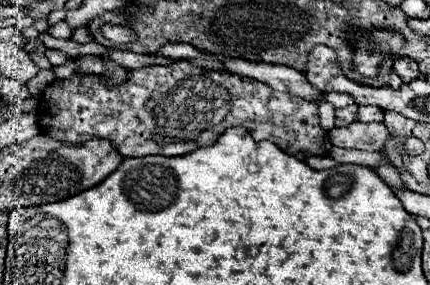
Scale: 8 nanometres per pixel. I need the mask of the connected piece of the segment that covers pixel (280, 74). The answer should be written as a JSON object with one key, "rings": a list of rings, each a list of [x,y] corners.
{"rings":[[[219,59],[227,71],[245,75],[251,79],[257,79],[261,83],[267,83],[275,91],[285,91],[291,95],[299,95],[309,101],[319,101],[323,93],[319,93],[301,71],[285,65],[273,65],[273,63],[249,63],[247,59]]]}

